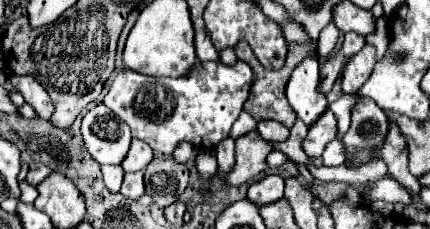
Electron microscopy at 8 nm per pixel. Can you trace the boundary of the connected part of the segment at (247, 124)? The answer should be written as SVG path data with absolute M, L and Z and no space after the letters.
M242 112L242 114L238 116L238 120L234 122L230 136L232 136L232 138L238 138L238 136L244 136L244 134L248 134L248 132L252 132L252 130L256 130L256 122L254 122L246 112Z

